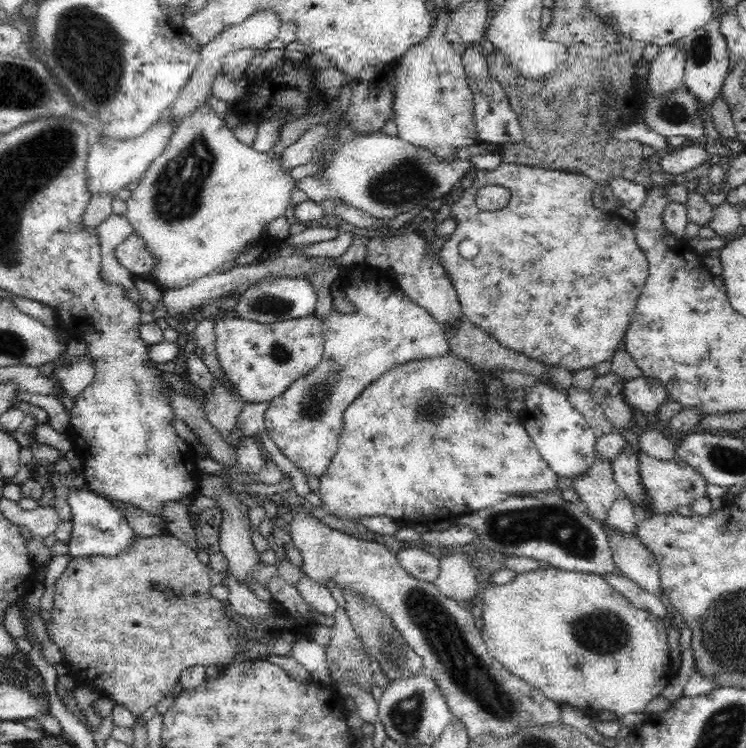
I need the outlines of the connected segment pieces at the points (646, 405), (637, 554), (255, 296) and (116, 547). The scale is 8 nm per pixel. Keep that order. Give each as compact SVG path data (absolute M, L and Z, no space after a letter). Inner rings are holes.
M642 376L624 382L622 396L630 411L640 412L645 417L656 416L662 404L667 401L664 387Z
M607 525L604 527L617 570L642 590L659 599L664 592L660 582L660 565L656 562L655 556L640 545L634 531L622 536L613 528Z
M266 278L262 284L248 288L240 298L236 311L242 319L273 323L288 319L300 319L313 316L318 306L318 293L310 280L304 278Z
M68 488L68 504L73 524L72 538L68 544L72 558L90 555L116 558L133 548L137 531L113 503L96 496L88 488Z

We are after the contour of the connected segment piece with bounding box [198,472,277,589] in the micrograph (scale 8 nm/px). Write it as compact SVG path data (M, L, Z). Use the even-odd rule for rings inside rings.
M202 472L202 480L199 483L198 493L202 494L202 496L214 497L216 504L223 508L223 523L221 524L220 530L220 551L228 559L229 573L241 585L251 580L251 582L260 584L262 588L268 589L270 578L277 576L277 567L264 565L260 561L260 555L256 553L253 546L252 530L248 526L249 511L246 509L246 505L240 503L233 492L230 495L225 493L225 485L227 484L215 478L215 474L210 475Z

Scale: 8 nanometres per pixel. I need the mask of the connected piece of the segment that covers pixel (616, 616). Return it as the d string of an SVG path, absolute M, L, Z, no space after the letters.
M542 567L535 571L528 571L516 575L508 584L494 586L490 584L484 589L482 597L482 630L481 637L486 644L488 654L497 660L510 674L517 676L536 689L546 700L554 704L570 706L576 712L612 712L618 720L626 714L646 714L646 706L654 698L662 694L662 690L668 686L671 679L676 675L668 656L668 643L666 640L666 628L660 617L652 616L648 611L642 610L630 604L619 592L616 592L608 582L598 574L586 574L574 571L558 570L554 567Z

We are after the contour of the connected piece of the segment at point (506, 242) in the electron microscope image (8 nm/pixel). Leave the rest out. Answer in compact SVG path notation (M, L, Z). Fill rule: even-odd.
M502 162L494 170L475 169L473 175L472 186L463 192L463 196L458 202L452 203L450 216L456 223L456 228L449 234L448 240L444 242L440 252L437 254L439 265L442 267L456 293L463 316L474 326L481 328L490 337L494 337L502 346L529 356L550 367L556 366L572 372L593 368L596 364L600 364L600 362L610 361L616 352L616 346L623 342L628 323L633 315L633 308L648 276L649 266L644 253L635 241L635 234L631 224L625 222L616 211L608 213L594 208L592 192L596 190L597 184L592 182L591 178L580 173L568 173ZM490 185L503 186L510 191L511 200L507 208L497 212L482 212L478 210L474 194L483 186ZM464 240L472 240L474 244L478 244L478 253L472 259L466 259L458 251L460 244Z

